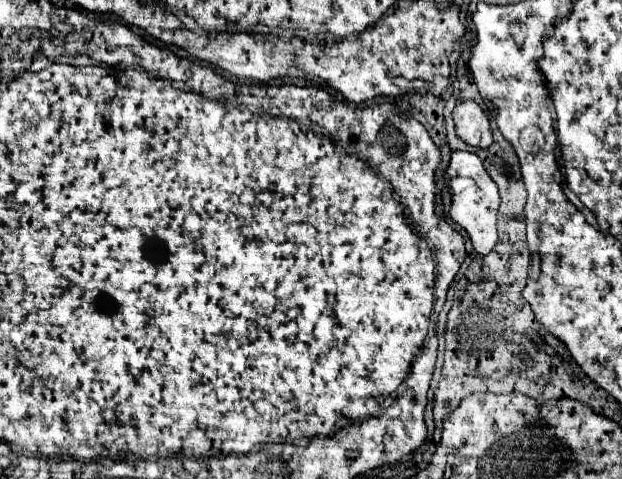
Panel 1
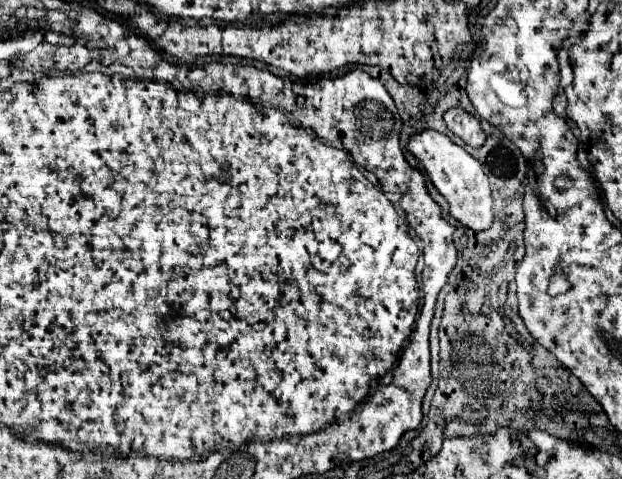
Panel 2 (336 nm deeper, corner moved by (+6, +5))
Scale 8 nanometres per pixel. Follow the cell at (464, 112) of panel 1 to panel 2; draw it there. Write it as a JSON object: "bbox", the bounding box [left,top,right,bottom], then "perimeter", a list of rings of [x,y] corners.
{"bbox":[445,107,485,147],"perimeter":[[[461,107],[449,109],[445,113],[445,123],[447,127],[459,137],[463,139],[465,145],[469,147],[481,147],[485,143],[485,133],[481,129],[479,119],[475,119],[473,115],[469,115],[467,111],[463,111]]]}

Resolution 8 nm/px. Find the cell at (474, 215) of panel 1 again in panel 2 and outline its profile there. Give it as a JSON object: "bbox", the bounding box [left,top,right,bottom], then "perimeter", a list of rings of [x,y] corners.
{"bbox":[407,129,493,233],"perimeter":[[[423,129],[419,133],[413,133],[409,137],[407,149],[425,167],[437,191],[449,201],[451,215],[461,225],[469,227],[475,233],[489,229],[489,225],[493,223],[493,197],[489,189],[489,179],[475,157],[471,157],[463,147],[455,145],[449,137],[433,129]]]}

